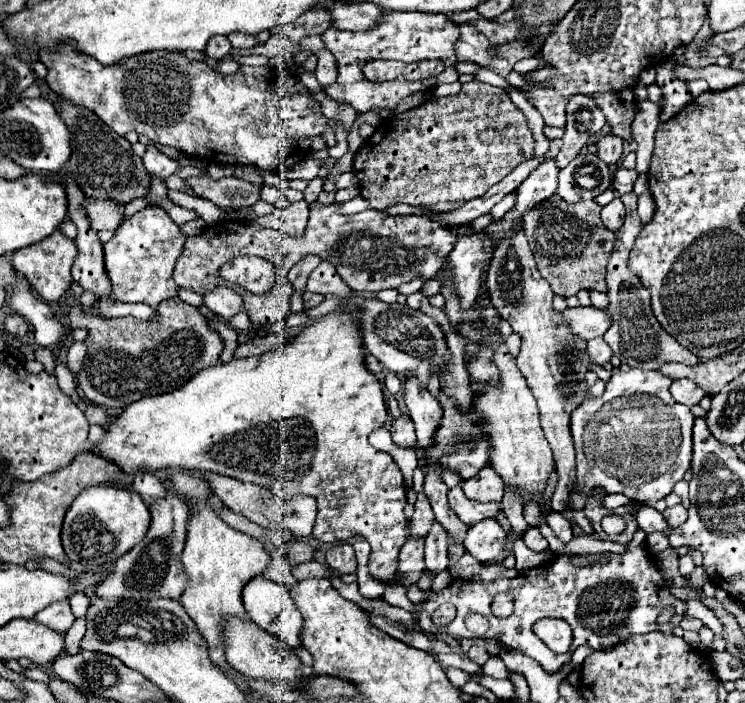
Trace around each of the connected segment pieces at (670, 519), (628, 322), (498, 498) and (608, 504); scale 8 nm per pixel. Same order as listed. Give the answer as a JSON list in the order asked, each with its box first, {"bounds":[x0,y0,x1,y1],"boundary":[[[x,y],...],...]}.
[{"bounds":[662,504,688,528],"boundary":[[[678,504],[678,506],[668,506],[662,514],[664,514],[664,518],[666,518],[666,522],[668,522],[670,528],[678,528],[678,526],[684,524],[686,518],[688,518],[688,510],[686,510],[682,504]]]},{"bounds":[604,192,698,370],"boundary":[[[634,192],[620,196],[624,206],[626,206],[626,218],[624,218],[624,226],[616,232],[616,244],[614,244],[614,252],[610,256],[608,262],[608,312],[612,314],[612,326],[610,330],[604,334],[604,340],[608,342],[608,346],[612,348],[612,352],[622,360],[622,364],[628,364],[630,368],[644,368],[644,370],[658,370],[662,364],[666,362],[680,362],[686,366],[694,366],[698,362],[698,356],[688,352],[688,348],[680,346],[674,336],[670,336],[660,322],[656,320],[652,306],[650,306],[650,292],[640,284],[638,276],[632,274],[632,270],[628,268],[628,254],[634,246],[634,240],[642,228],[640,220],[638,220],[638,212],[636,212],[636,202],[638,196]]]},{"bounds":[462,468,504,502],"boundary":[[[482,468],[474,478],[462,482],[464,494],[476,502],[502,502],[504,482],[492,468]]]},{"bounds":[602,494,640,510],"boundary":[[[608,494],[602,504],[604,504],[606,510],[614,510],[614,508],[618,508],[618,506],[630,506],[630,504],[634,504],[636,508],[640,508],[640,502],[628,500],[626,496],[616,496],[616,494]]]}]

